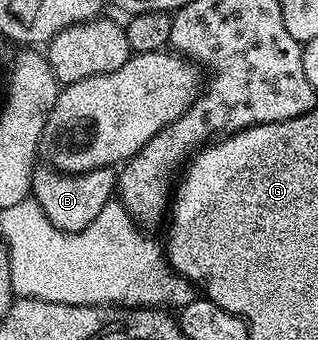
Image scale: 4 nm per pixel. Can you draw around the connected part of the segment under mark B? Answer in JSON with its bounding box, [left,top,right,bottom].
[30,164,118,234]

